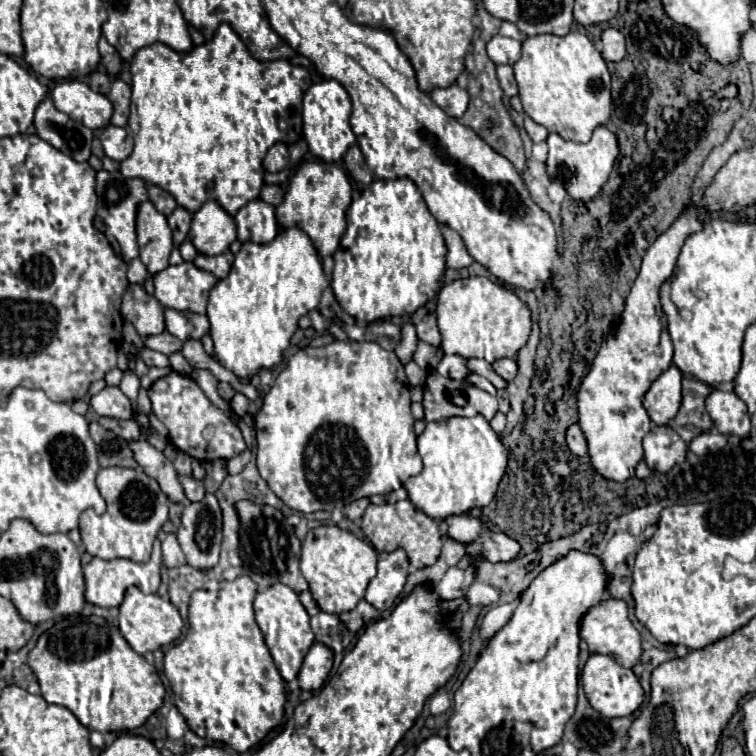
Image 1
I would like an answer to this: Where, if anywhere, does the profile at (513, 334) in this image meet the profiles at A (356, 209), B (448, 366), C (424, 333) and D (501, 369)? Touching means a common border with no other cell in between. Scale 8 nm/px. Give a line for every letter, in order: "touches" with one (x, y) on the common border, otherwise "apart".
A: touches (439, 290)
B: touches (457, 355)
C: touches (438, 328)
D: touches (503, 357)

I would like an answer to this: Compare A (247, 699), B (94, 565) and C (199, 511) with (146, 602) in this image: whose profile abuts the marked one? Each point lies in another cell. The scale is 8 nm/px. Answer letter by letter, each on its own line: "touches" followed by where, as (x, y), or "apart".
A: touches (176, 641)
B: touches (123, 598)
C: apart

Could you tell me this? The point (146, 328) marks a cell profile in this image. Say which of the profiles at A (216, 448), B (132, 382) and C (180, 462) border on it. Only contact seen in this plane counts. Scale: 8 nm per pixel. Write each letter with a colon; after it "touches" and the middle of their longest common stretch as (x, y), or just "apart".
A: apart
B: apart
C: apart

